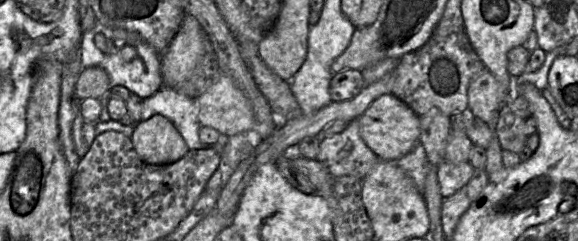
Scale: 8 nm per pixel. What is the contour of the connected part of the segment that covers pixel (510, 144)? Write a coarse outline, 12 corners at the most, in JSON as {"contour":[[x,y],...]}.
{"contour":[[508,105],[494,131],[502,150],[518,153],[526,145],[525,120]]}

